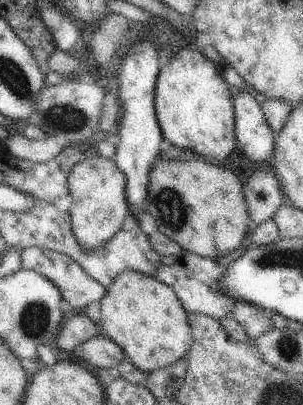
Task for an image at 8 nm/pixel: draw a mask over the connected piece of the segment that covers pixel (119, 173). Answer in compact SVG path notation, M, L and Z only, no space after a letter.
M99 155L85 157L78 162L68 176L68 189L72 198L70 217L72 231L86 254L104 245L123 228L130 204L126 195L126 176L113 158Z

